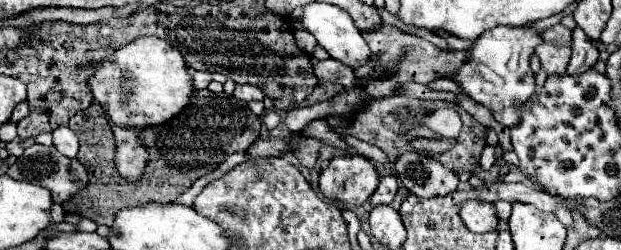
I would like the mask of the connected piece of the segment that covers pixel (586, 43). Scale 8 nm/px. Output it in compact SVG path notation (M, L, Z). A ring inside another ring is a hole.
M577 26L573 28L573 54L571 62L567 66L567 72L583 72L585 68L591 68L599 60L599 52L593 46L593 40Z

